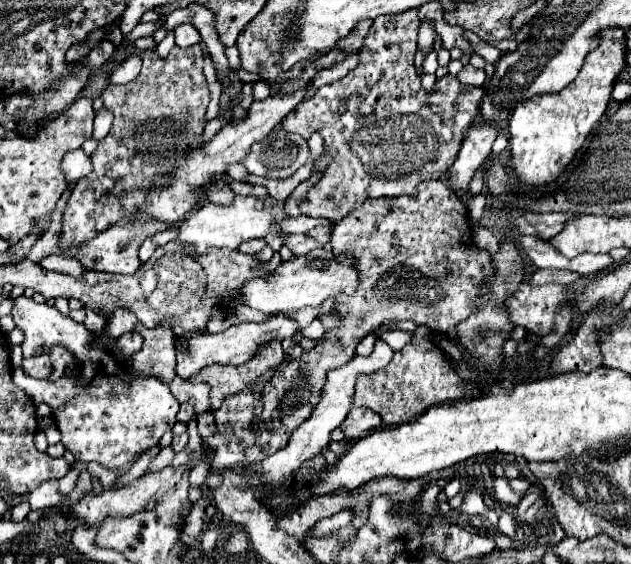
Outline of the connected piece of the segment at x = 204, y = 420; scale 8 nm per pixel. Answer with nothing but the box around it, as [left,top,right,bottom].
[197,410,215,438]

